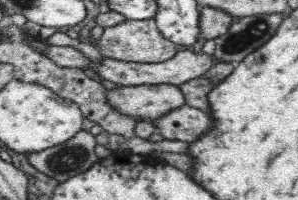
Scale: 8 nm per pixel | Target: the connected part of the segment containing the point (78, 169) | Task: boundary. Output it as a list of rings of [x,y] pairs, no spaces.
[[[87,130],[77,131],[65,143],[47,147],[43,151],[25,153],[29,164],[36,170],[65,183],[91,169],[100,158],[95,154],[95,135]]]

